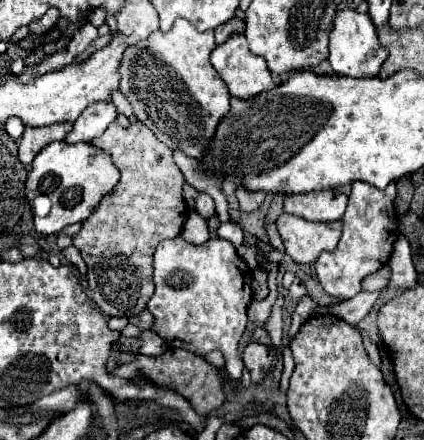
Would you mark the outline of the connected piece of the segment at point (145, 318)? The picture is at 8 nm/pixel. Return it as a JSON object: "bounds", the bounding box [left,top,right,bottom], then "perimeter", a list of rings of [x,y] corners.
{"bounds":[129,310,153,330],"perimeter":[[[145,310],[145,312],[141,312],[139,316],[129,318],[129,324],[135,324],[139,330],[149,330],[151,324],[153,324],[153,316],[151,316],[149,310]]]}

